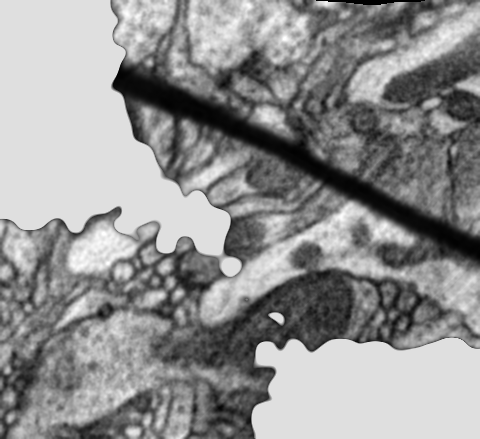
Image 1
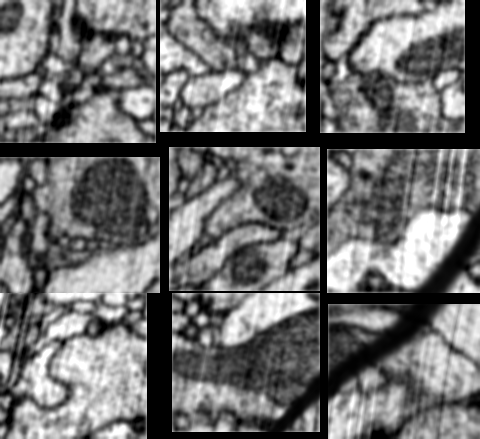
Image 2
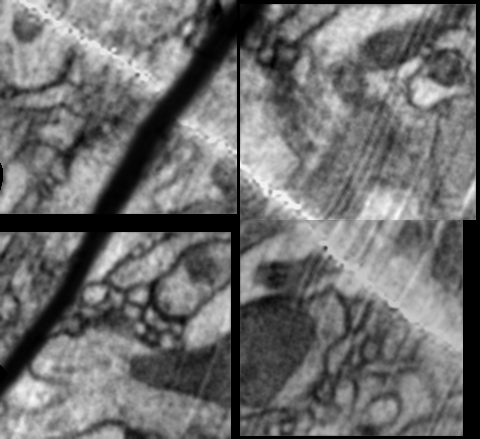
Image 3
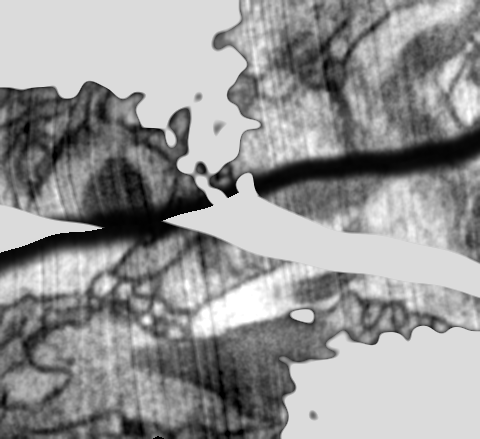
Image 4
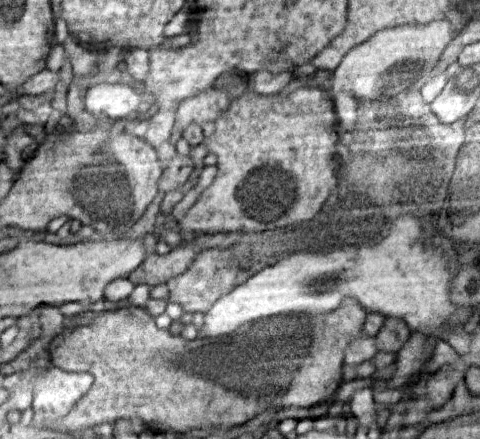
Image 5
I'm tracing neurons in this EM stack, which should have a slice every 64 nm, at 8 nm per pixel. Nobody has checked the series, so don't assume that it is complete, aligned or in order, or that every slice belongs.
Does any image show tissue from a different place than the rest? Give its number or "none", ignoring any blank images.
none

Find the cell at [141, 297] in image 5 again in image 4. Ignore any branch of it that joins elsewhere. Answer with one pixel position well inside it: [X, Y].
[124, 291]

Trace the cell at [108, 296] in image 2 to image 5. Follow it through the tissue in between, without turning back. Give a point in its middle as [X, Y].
[118, 292]

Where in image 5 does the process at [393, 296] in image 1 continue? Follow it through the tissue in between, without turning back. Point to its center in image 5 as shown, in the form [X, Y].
[371, 328]

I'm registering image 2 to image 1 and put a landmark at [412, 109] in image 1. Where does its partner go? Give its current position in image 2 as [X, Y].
[429, 82]

